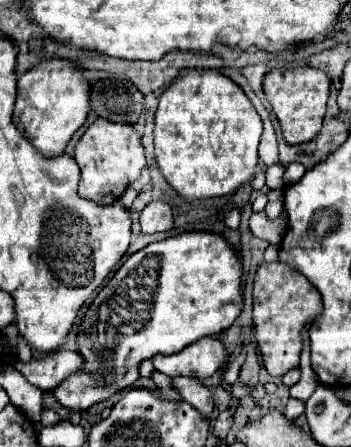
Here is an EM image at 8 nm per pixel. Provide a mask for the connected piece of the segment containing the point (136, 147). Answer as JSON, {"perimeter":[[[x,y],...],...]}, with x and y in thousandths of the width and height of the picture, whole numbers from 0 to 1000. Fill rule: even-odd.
{"perimeter":[[[274,266],[228,306],[217,324],[217,365],[228,369],[234,400],[222,414],[222,436],[234,445],[274,450],[285,459],[308,459],[342,445],[370,409],[399,400],[405,378],[416,374],[416,347],[399,302],[387,284],[365,284],[365,275],[313,275],[302,266]]]}

